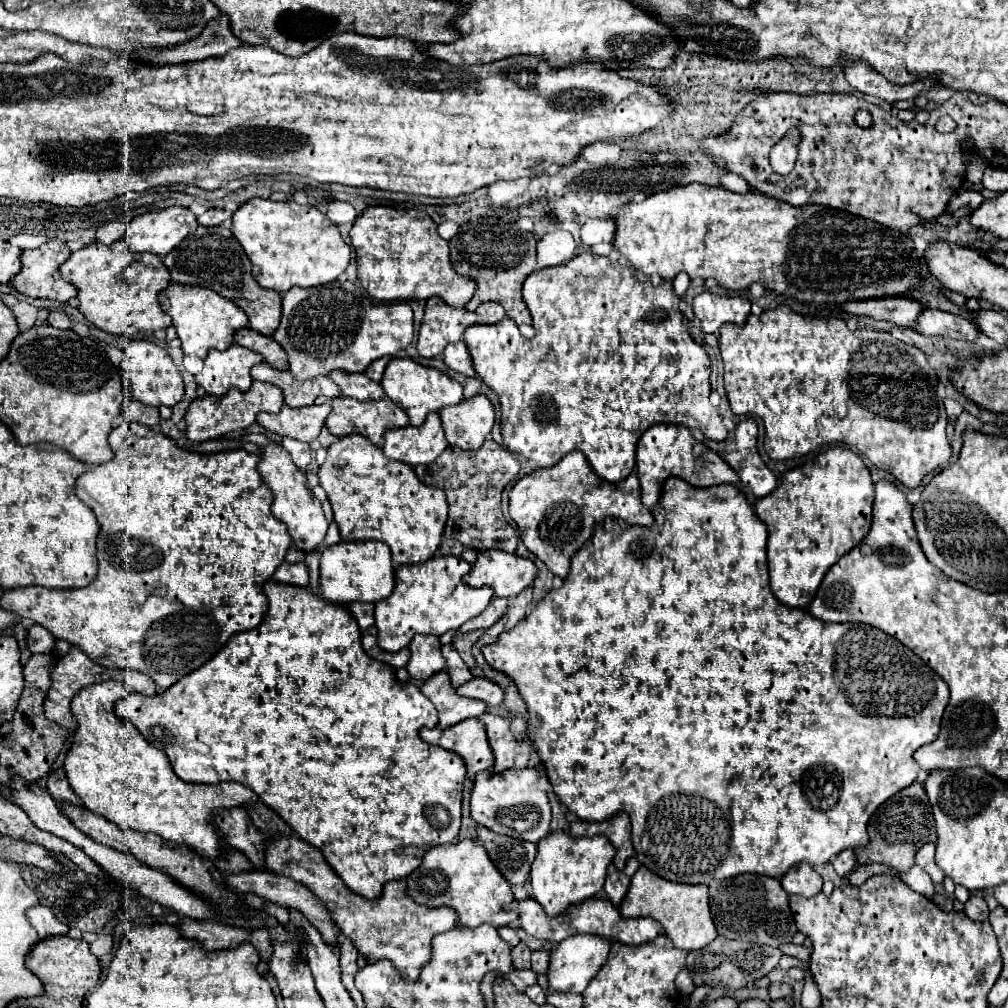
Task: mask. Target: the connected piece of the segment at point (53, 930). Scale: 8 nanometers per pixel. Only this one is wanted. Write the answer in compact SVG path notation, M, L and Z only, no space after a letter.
M42 904L30 908L26 912L26 916L32 922L32 926L36 928L36 932L38 932L40 938L58 936L58 934L66 934L68 932L68 926L64 926L62 922L58 922L56 916L52 914L52 910L46 908L46 906L42 906Z

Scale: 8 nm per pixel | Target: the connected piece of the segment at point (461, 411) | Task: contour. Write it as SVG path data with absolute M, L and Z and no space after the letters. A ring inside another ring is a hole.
M484 394L440 410L448 444L462 450L478 450L484 444L494 426L494 416L494 406Z

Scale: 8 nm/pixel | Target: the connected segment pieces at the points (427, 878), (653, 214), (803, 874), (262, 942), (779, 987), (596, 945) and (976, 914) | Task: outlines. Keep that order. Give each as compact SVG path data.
M460 840L430 848L424 854L418 870L406 878L406 894L410 894L410 898L422 906L452 908L458 916L458 924L464 928L476 928L480 924L492 924L494 928L500 928L518 920L518 914L508 908L514 902L510 884L496 870L484 846L474 840Z
M688 184L688 186L674 186L670 190L664 192L656 192L652 196L648 196L644 202L636 204L630 202L620 216L616 218L616 242L614 246L634 264L636 270L644 272L646 276L650 274L658 274L662 280L672 280L676 274L686 272L690 278L716 278L720 286L728 288L728 290L746 290L750 288L754 282L762 282L764 288L776 292L776 294L784 294L784 296L792 296L800 302L816 302L816 304L844 304L848 300L870 300L870 298L884 298L884 296L906 296L908 290L916 288L922 284L924 276L918 272L918 268L922 268L922 258L914 256L914 248L912 248L912 238L900 230L892 230L886 228L882 224L876 224L872 220L866 218L856 218L854 214L844 214L842 210L832 210L832 208L822 208L816 204L806 204L806 206L792 206L788 202L780 202L772 196L760 194L760 192L746 192L746 194L734 194L722 188L712 188L712 186L702 186L702 184Z
M798 864L790 868L780 878L780 882L788 894L800 894L812 898L822 892L822 876L810 864Z
M266 928L250 930L248 942L252 942L252 946L256 946L256 948L262 952L260 974L266 974L266 972L268 972L268 958L270 958L270 954L272 954L272 946L270 946L270 940L268 940L268 930L266 930Z
M772 984L770 986L770 998L778 1000L778 998L788 998L792 996L792 986L788 984Z
M580 934L580 936L572 936L566 938L564 942L560 942L552 952L552 960L550 960L550 968L548 968L548 982L552 990L570 990L570 992L578 992L582 994L584 988L590 984L590 980L598 974L598 970L602 968L602 964L606 962L610 950L610 940L606 938L596 938L594 934Z
M970 896L970 900L964 904L964 912L976 920L976 922L984 922L988 918L988 904L982 896Z

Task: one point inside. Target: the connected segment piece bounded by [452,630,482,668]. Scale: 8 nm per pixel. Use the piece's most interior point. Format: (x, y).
(462, 642)

